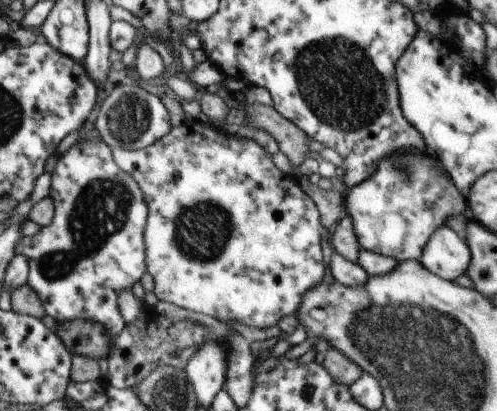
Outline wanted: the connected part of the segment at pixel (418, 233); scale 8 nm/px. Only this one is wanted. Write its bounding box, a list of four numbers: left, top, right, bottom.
[344,150,467,262]

